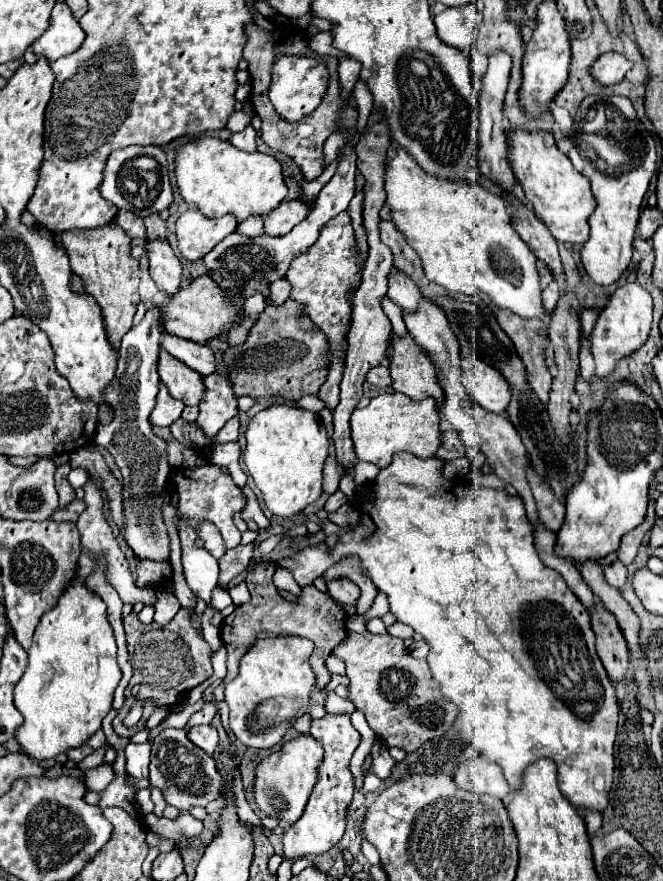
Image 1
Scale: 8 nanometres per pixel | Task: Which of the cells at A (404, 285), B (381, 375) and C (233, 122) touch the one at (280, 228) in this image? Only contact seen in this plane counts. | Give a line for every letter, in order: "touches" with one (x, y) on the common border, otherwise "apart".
A: apart
B: apart
C: apart

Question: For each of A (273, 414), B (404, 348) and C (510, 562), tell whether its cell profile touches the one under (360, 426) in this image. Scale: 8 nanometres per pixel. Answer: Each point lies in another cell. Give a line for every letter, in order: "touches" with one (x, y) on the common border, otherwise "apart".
A: apart
B: touches (417, 399)
C: touches (408, 452)

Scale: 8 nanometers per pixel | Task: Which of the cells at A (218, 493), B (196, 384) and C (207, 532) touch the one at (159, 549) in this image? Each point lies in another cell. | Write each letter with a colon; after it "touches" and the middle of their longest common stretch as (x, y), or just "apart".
A: touches (169, 476)
B: touches (157, 366)
C: apart

